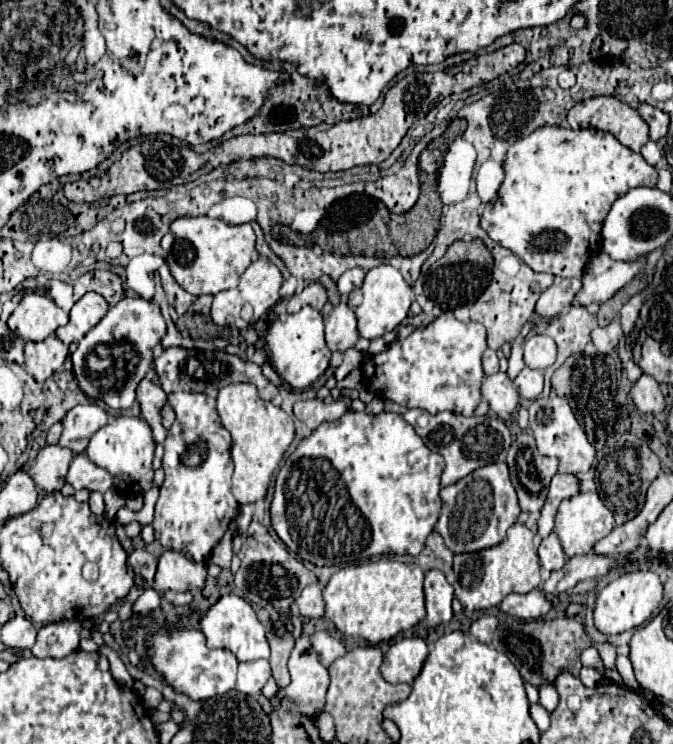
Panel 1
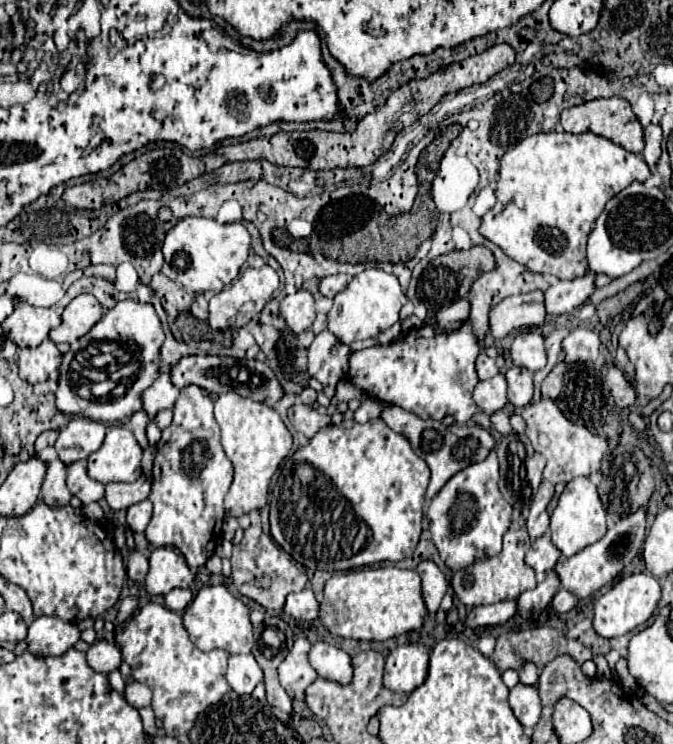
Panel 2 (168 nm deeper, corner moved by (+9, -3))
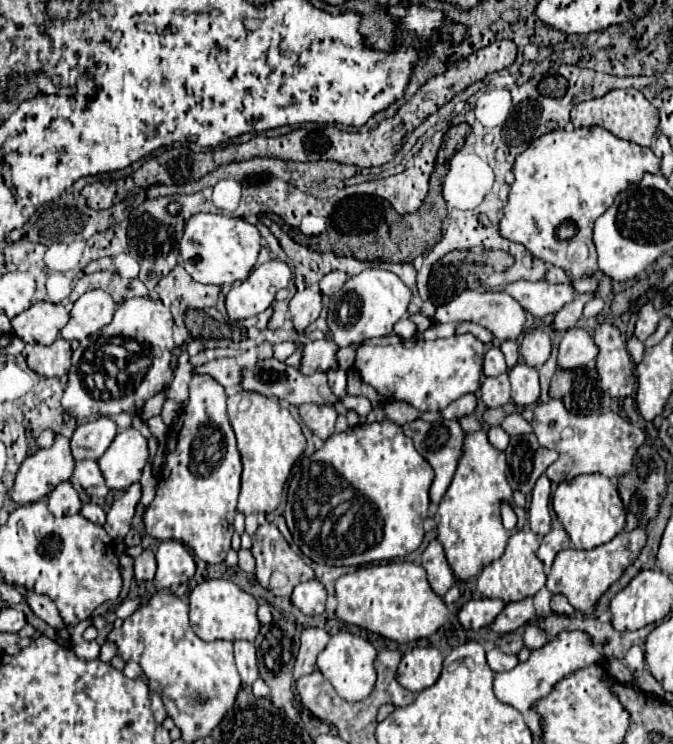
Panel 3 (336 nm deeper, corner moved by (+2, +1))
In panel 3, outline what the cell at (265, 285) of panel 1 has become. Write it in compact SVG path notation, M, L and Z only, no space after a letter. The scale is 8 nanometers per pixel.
M273 259L273 261L269 261L269 263L259 265L257 269L251 271L251 275L249 275L241 285L235 285L235 287L229 291L227 301L225 301L229 319L239 321L239 319L247 319L247 317L253 317L253 315L265 311L265 309L275 301L275 293L277 293L279 289L287 287L289 281L291 281L291 269L289 269L287 263Z

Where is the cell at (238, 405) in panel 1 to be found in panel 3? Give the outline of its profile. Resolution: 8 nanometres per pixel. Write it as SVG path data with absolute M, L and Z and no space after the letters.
M253 391L235 393L233 397L229 397L227 407L243 461L241 495L237 509L243 515L273 513L281 503L283 487L295 461L303 455L307 447L301 425L293 419L287 407L279 405L279 401Z

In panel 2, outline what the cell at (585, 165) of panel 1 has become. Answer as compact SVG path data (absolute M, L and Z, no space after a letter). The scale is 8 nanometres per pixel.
M550 131L526 137L514 149L506 151L500 159L496 201L502 205L492 217L486 213L480 223L480 235L496 243L510 259L522 263L534 273L548 273L558 279L574 279L586 273L586 239L592 231L592 223L604 211L604 205L626 189L632 181L644 183L650 177L650 169L642 155L624 151L620 145L596 133L572 135L566 131Z

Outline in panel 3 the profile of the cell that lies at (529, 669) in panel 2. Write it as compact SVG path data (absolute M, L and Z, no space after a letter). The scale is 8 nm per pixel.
M531 623L525 627L523 637L525 637L525 645L527 645L529 649L539 649L541 645L547 643L545 631L543 631L541 627L537 627L537 625L531 625Z

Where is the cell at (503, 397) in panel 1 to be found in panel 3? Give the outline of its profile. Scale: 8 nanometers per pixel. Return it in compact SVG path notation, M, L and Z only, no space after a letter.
M507 373L499 377L485 377L481 383L481 403L487 409L497 409L503 407L505 403L511 401L511 385Z

